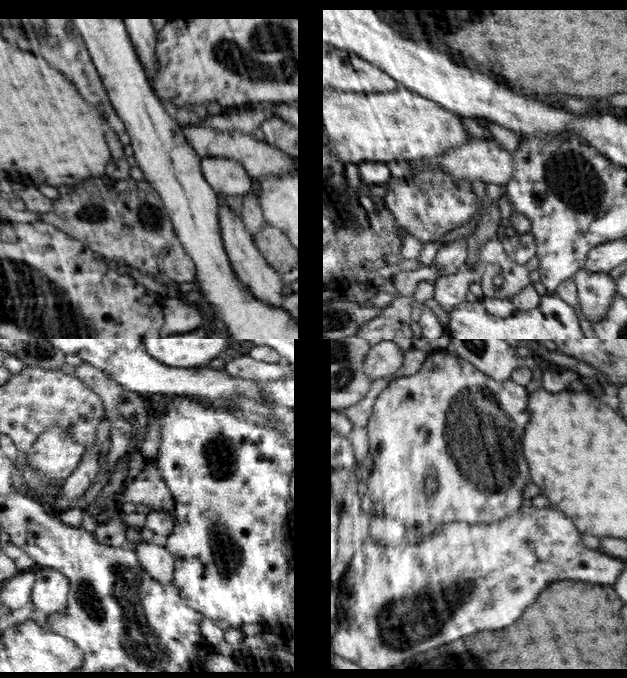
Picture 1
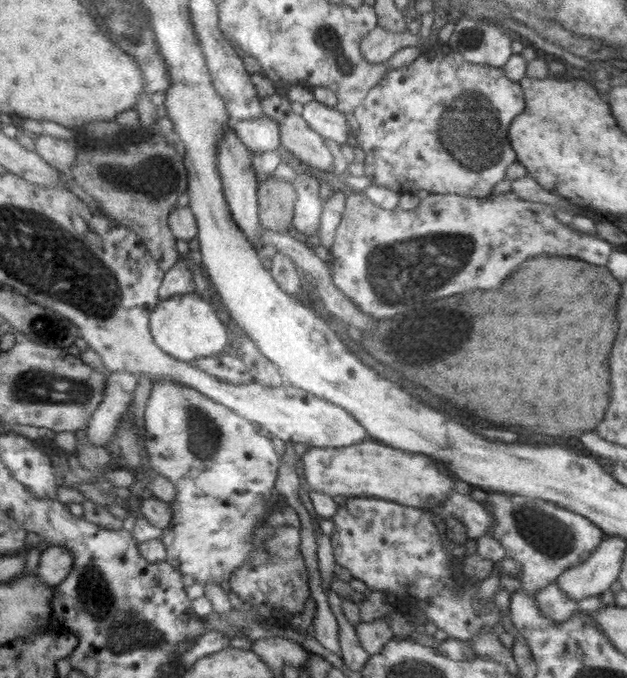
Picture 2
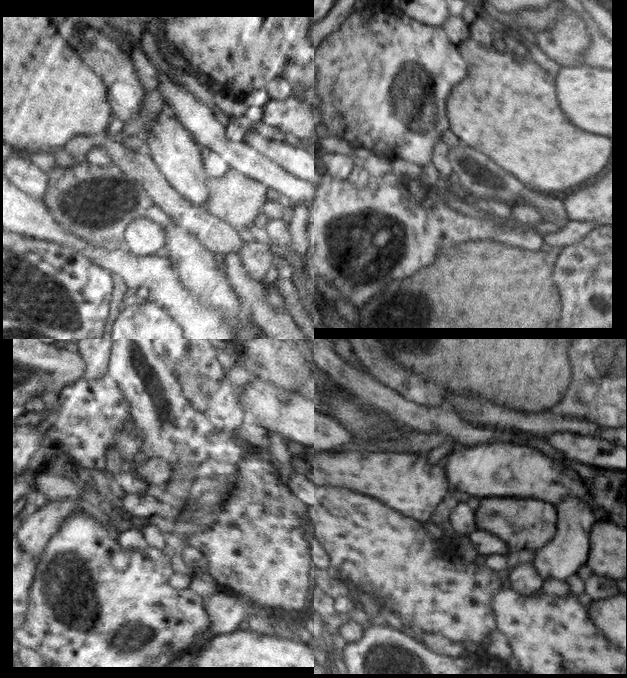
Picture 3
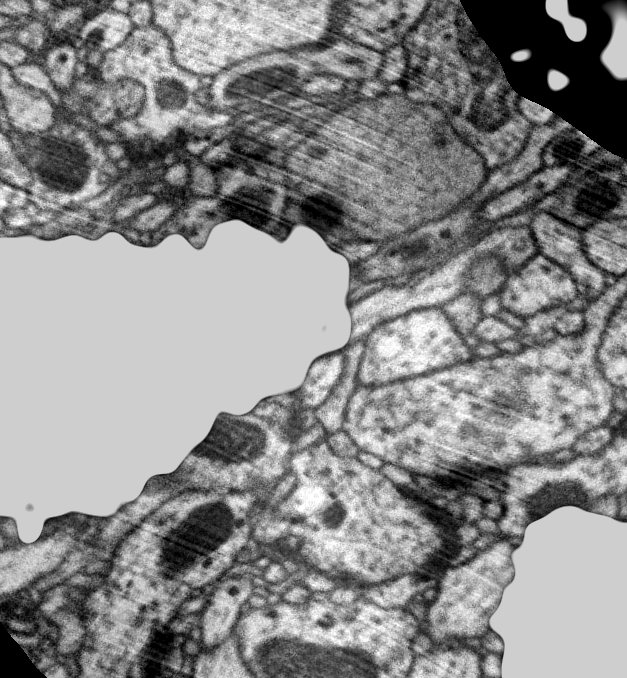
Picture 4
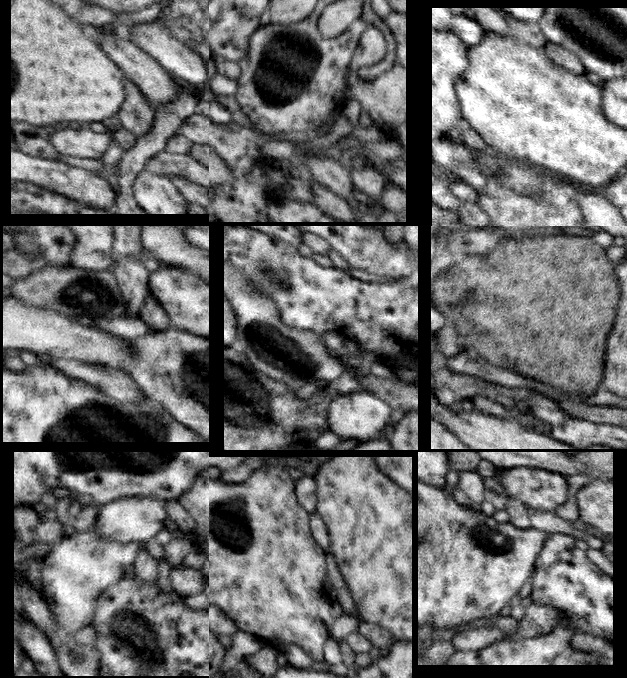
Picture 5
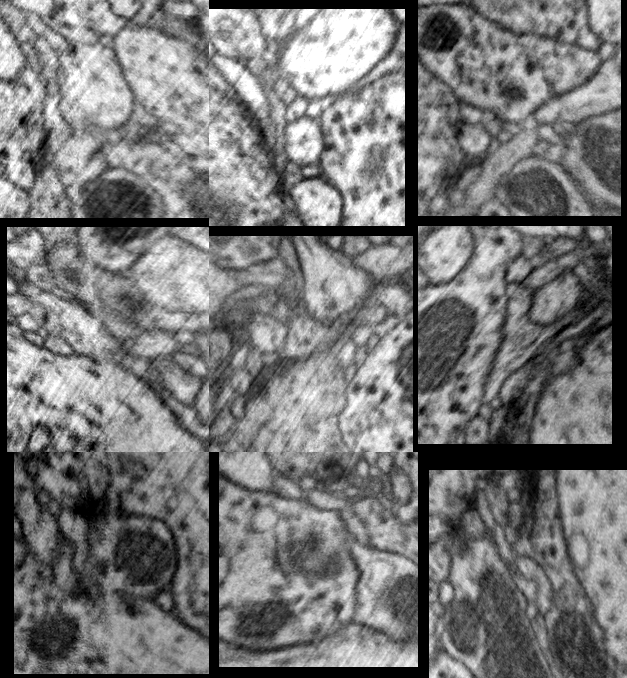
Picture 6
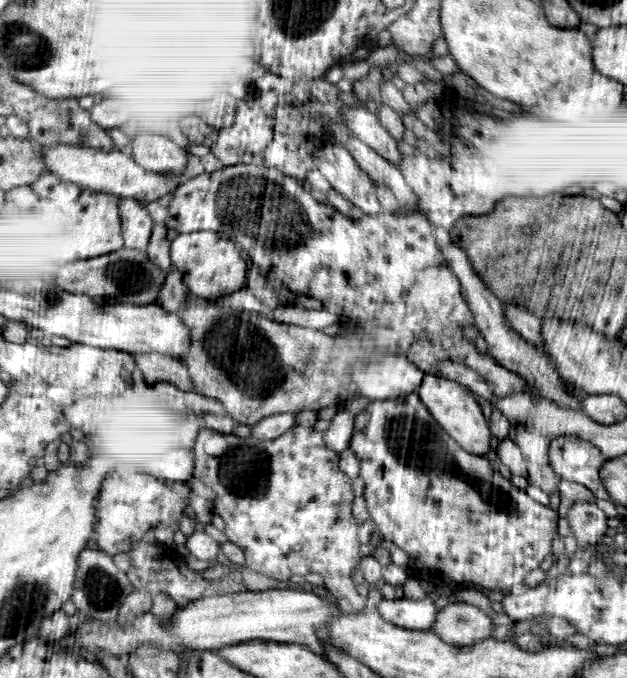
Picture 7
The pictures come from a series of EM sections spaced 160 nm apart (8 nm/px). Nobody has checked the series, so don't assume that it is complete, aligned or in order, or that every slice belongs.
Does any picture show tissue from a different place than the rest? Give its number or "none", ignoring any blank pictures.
6

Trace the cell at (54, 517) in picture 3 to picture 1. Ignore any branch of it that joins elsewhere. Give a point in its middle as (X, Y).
(51, 593)

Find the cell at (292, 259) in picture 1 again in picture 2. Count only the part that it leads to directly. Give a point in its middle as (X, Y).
(277, 198)

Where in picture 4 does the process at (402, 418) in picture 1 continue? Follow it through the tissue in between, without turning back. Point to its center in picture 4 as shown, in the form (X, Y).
(168, 109)

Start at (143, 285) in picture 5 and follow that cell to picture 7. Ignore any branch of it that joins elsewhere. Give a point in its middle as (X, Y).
(137, 233)

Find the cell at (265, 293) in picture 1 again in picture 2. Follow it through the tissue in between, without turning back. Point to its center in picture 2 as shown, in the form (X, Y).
(236, 165)

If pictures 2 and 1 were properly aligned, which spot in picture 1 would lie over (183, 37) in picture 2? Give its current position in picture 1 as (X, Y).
(141, 93)

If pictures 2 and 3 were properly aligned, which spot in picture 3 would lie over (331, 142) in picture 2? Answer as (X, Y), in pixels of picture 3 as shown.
(292, 141)

